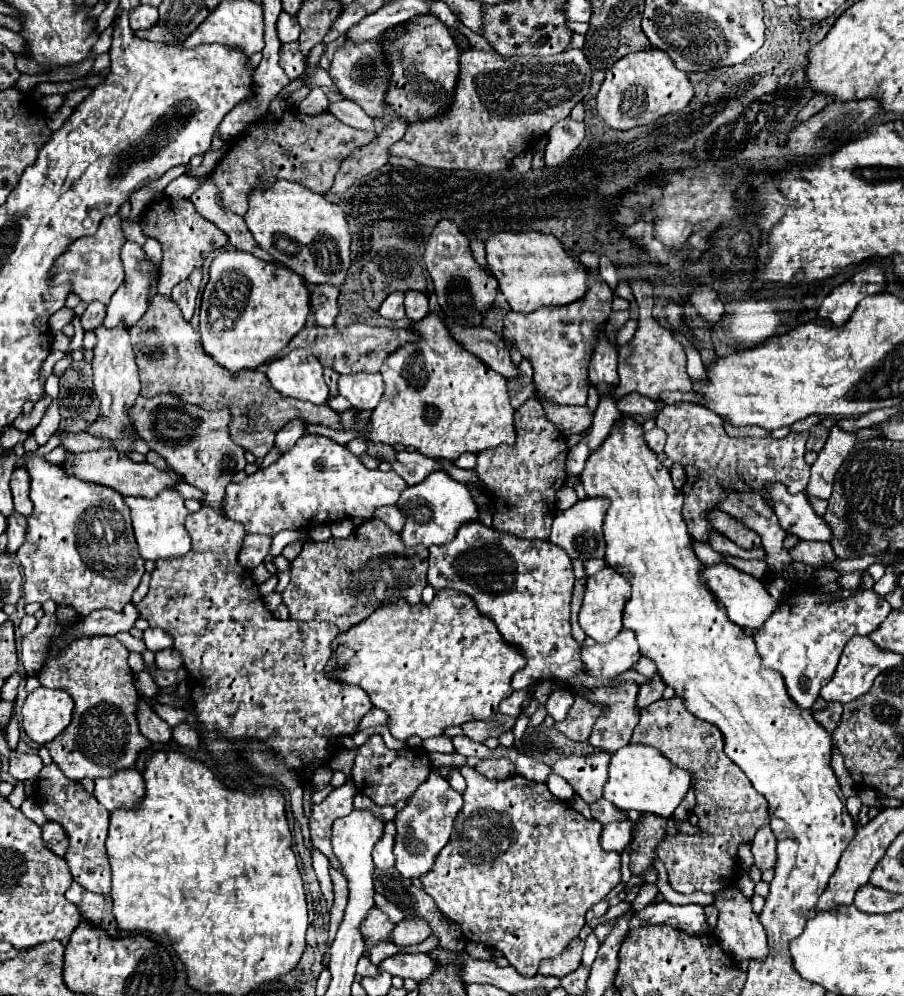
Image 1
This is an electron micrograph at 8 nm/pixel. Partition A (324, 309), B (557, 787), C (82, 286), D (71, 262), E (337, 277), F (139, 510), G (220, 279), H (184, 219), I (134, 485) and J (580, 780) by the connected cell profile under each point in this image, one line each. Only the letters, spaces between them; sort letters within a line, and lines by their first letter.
A
B
C D
E
F
G
H
I
J

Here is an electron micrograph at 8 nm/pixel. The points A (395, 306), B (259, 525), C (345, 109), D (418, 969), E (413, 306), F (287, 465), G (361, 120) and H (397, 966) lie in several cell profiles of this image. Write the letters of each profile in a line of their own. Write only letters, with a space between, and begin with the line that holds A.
A
B F
C G
D H
E

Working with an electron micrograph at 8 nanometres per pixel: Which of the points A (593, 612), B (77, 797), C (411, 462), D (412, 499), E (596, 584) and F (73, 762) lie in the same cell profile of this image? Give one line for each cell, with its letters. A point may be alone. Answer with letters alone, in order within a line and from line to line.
A E
B
C
D
F

